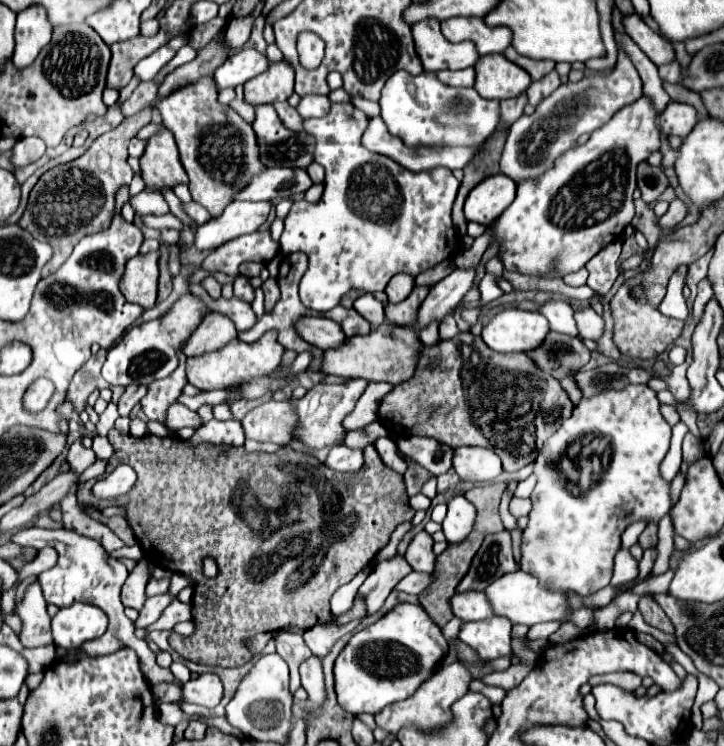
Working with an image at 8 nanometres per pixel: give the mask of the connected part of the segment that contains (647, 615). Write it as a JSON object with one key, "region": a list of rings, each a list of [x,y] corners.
{"region":[[[653,594],[641,596],[641,600],[639,600],[639,610],[641,610],[641,614],[643,614],[643,618],[645,618],[647,624],[659,628],[661,632],[673,634],[675,628],[673,628],[671,620],[667,618],[667,614],[661,610],[661,606],[653,600]]]}

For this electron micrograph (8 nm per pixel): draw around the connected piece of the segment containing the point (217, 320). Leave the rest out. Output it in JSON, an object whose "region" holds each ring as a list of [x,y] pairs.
{"region":[[[207,314],[201,326],[193,332],[189,342],[185,344],[185,354],[187,356],[197,356],[203,352],[211,352],[215,348],[221,348],[227,344],[227,340],[235,338],[237,330],[235,324],[223,316],[223,314]]]}

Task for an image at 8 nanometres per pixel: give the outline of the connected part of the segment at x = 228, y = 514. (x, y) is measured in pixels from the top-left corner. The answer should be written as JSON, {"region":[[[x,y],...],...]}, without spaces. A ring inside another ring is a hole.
{"region":[[[115,428],[109,430],[107,438],[115,448],[115,462],[129,464],[137,472],[137,484],[119,500],[99,502],[91,496],[96,479],[87,480],[77,486],[79,508],[95,506],[99,510],[105,504],[125,508],[125,520],[143,548],[145,558],[155,566],[183,572],[197,580],[193,594],[193,622],[197,632],[189,638],[179,634],[171,634],[169,638],[171,648],[175,648],[179,656],[197,664],[223,668],[243,666],[253,658],[251,650],[243,648],[243,644],[255,634],[283,630],[291,624],[307,630],[333,620],[329,610],[333,592],[351,582],[375,558],[399,524],[415,516],[415,510],[409,506],[403,476],[379,460],[373,444],[365,446],[365,464],[359,472],[337,474],[325,468],[317,458],[289,448],[281,448],[275,454],[247,454],[235,446],[193,446],[181,438],[167,440],[151,434],[135,438]],[[287,492],[295,494],[289,498]],[[205,556],[213,556],[219,564],[215,578],[201,574],[201,560]]]}

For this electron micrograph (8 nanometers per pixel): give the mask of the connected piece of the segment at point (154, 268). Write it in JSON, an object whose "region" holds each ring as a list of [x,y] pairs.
{"region":[[[159,252],[133,256],[119,282],[123,296],[143,308],[153,308],[159,286]]]}

